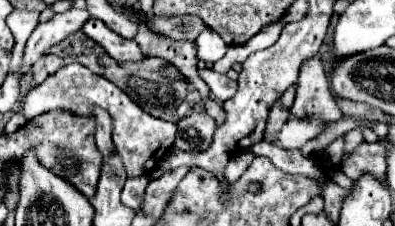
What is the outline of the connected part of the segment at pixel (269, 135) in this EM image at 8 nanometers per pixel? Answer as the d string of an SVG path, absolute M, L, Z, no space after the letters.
M278 98L272 106L270 106L270 114L268 114L268 122L266 122L266 130L264 130L264 140L270 144L278 142L278 134L282 130L282 126L288 122L290 118L290 110L282 106L282 100Z

